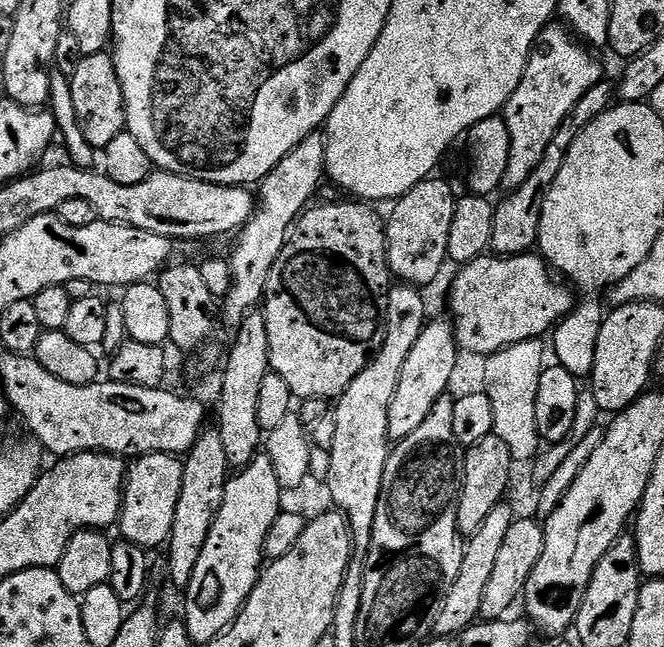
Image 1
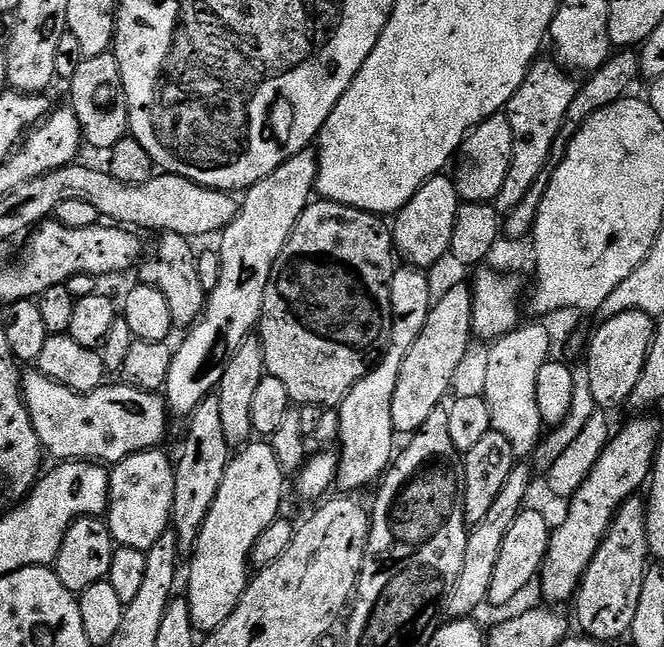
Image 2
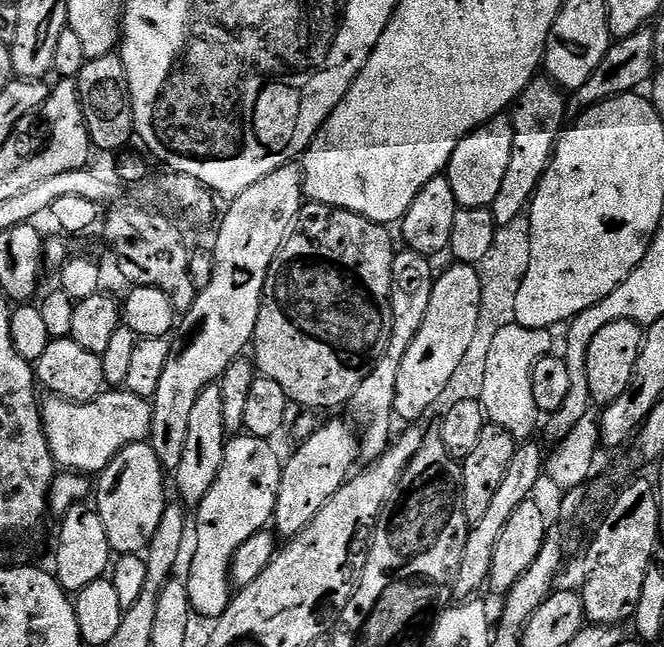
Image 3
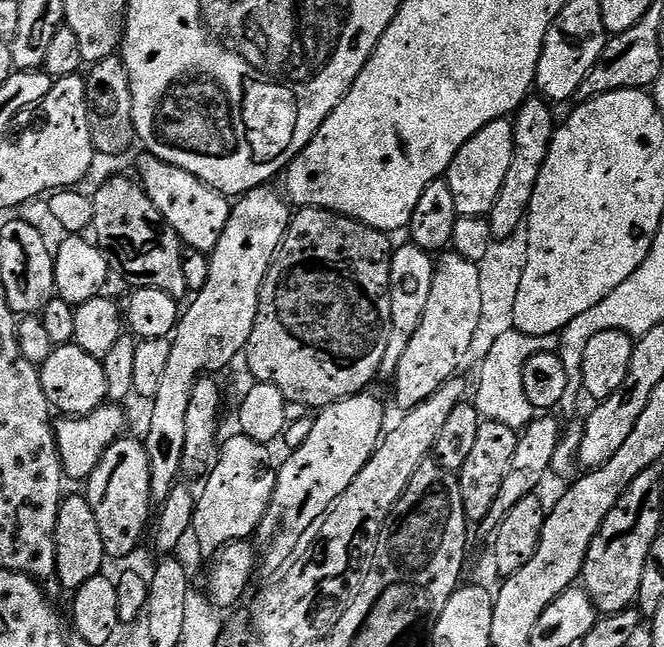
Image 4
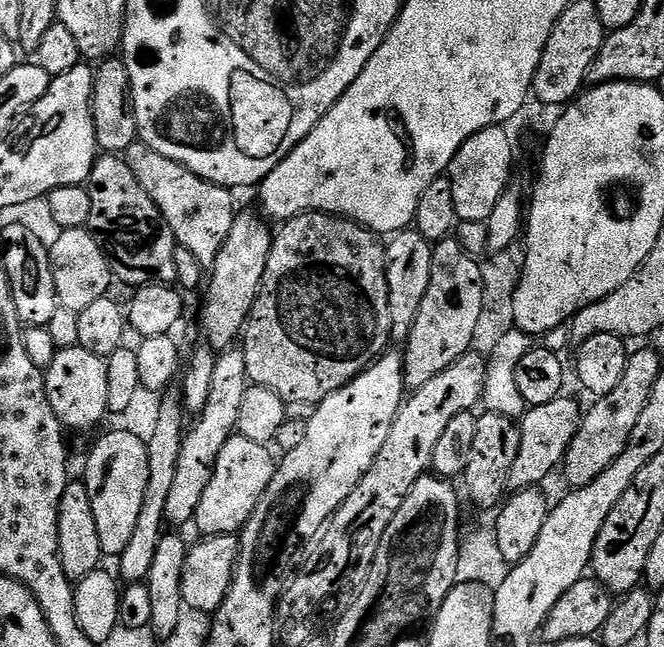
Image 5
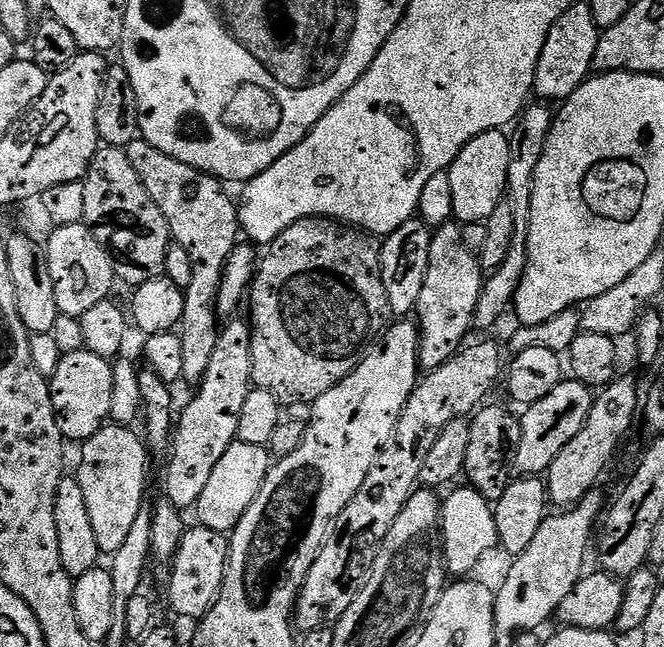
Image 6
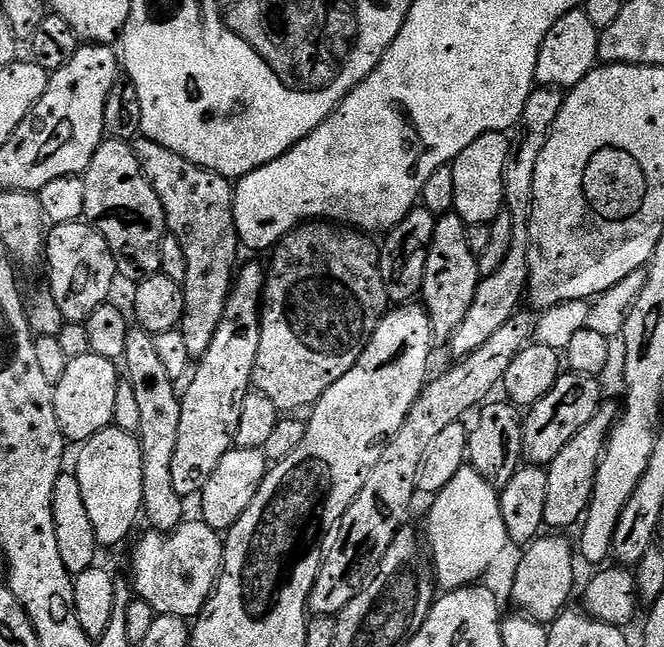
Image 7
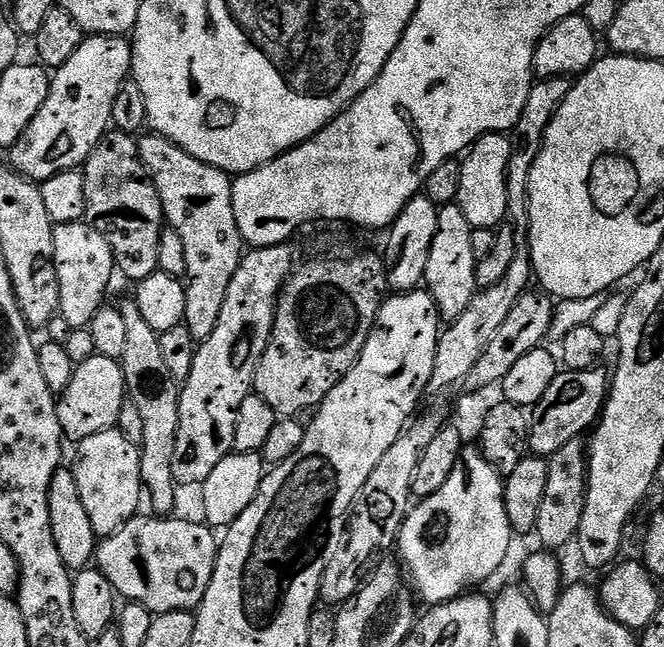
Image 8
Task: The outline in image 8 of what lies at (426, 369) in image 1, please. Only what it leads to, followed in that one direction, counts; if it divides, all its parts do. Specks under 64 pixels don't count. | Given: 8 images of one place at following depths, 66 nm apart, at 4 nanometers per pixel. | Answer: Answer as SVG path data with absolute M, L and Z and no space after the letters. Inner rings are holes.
M456 203L445 204L438 214L438 234L430 246L430 258L426 258L426 274L423 287L434 298L441 321L451 322L470 306L478 291L476 286L476 255L472 243L472 227L466 222L466 214Z

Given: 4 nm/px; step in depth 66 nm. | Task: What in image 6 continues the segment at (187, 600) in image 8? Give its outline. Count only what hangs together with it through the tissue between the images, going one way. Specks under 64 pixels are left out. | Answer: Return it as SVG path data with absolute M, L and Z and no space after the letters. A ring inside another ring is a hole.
M203 526L189 527L184 533L182 542L178 546L175 556L170 561L172 577L168 584L172 587L172 593L168 596L168 604L180 616L189 616L192 622L199 621L207 612L216 605L216 599L220 597L224 575L228 569L229 537L222 532L215 532Z

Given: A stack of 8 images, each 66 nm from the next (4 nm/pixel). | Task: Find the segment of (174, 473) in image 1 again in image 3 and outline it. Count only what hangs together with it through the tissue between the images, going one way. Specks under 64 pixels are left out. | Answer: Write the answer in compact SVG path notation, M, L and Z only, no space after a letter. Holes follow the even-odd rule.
M151 443L131 444L126 446L99 473L94 484L94 507L106 526L106 538L113 553L120 556L143 553L150 538L158 531L158 522L170 503L170 492L164 489L166 469L158 462Z

